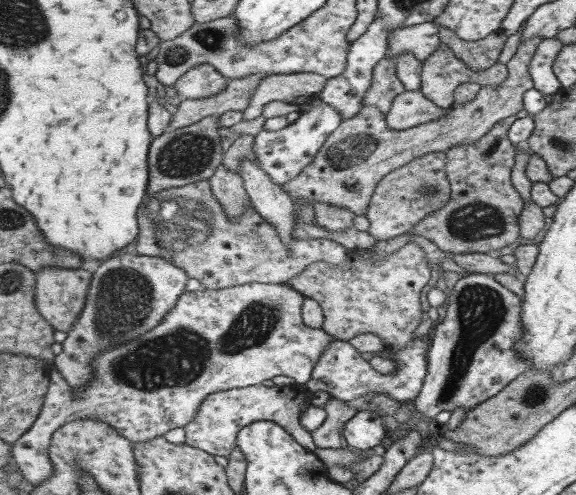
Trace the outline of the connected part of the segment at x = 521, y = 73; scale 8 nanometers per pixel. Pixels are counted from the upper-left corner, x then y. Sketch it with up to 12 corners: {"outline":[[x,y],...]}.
{"outline":[[520,41],[502,83],[399,131],[364,107],[284,190],[366,215],[387,173],[473,143],[521,111],[540,42]]}

